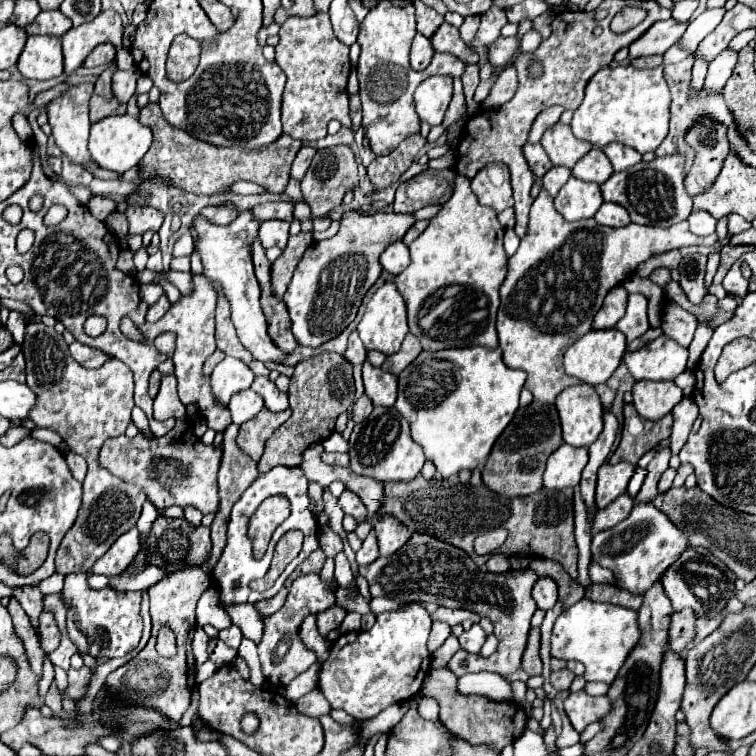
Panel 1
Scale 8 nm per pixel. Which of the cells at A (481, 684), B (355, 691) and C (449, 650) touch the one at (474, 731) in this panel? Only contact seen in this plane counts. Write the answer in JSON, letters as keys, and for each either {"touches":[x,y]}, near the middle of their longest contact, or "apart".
{"A":{"touches":[479,695]},"B":{"touches":[423,680]},"C":{"touches":[438,668]}}

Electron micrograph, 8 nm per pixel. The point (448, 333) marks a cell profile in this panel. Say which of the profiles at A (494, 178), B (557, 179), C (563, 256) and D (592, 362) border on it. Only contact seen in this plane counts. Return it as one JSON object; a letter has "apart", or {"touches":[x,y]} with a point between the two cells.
{"A":{"touches":[478,201]},"B":"apart","C":{"touches":[499,304]},"D":"apart"}

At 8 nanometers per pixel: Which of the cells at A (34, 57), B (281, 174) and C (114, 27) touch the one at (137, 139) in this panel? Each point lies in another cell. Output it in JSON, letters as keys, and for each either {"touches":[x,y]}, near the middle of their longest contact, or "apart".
{"A":"apart","B":{"touches":[151,142]},"C":"apart"}

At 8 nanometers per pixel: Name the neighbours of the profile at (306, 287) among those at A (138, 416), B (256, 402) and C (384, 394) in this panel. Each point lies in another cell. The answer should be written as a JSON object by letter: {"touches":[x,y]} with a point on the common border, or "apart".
{"A":"apart","B":"apart","C":"apart"}

